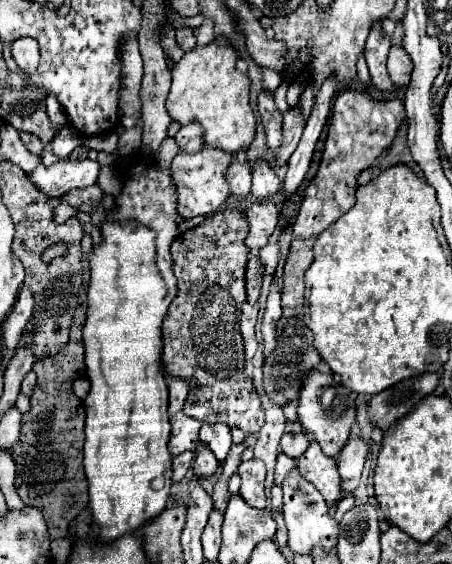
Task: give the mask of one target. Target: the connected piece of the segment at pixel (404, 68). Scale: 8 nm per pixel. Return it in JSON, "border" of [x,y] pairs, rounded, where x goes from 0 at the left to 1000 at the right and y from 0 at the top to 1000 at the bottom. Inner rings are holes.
{"border":[[[865,82],[861,106],[856,106],[856,124],[861,124],[861,135],[874,145],[874,152],[900,156],[900,149],[909,142],[909,128],[914,128],[914,110],[892,85]]]}

